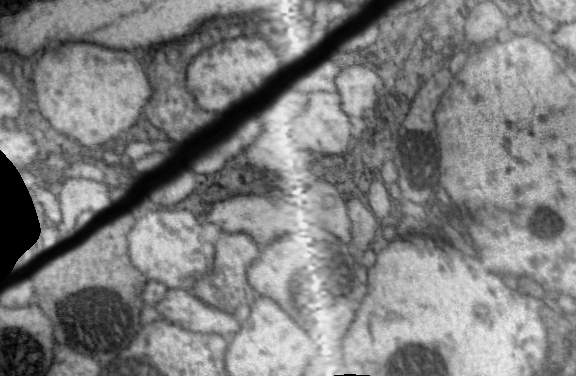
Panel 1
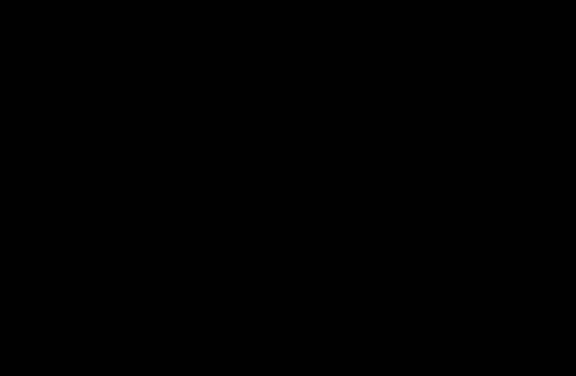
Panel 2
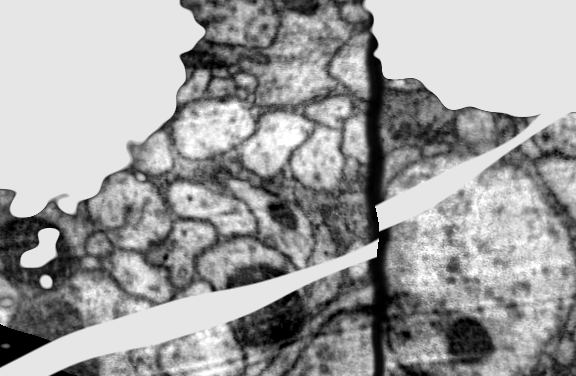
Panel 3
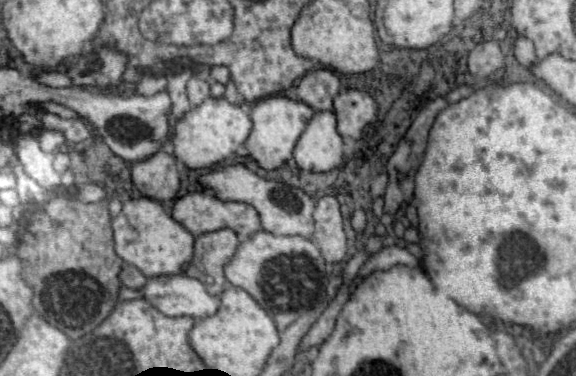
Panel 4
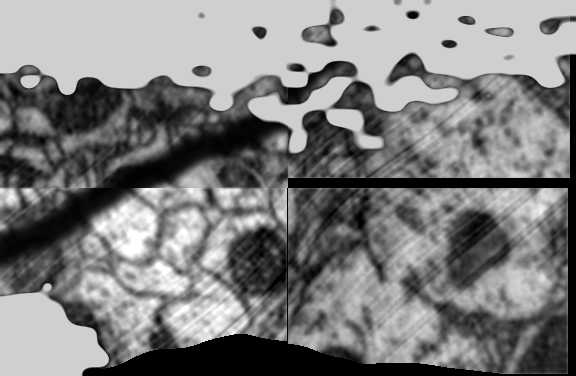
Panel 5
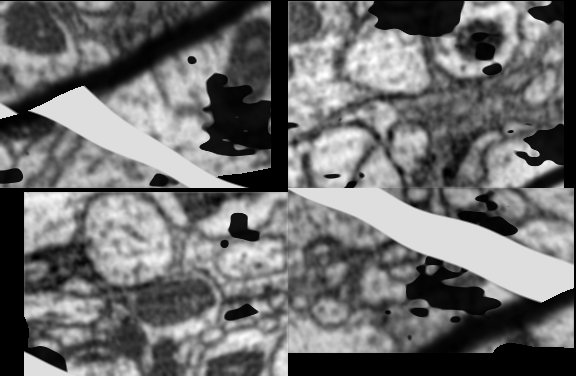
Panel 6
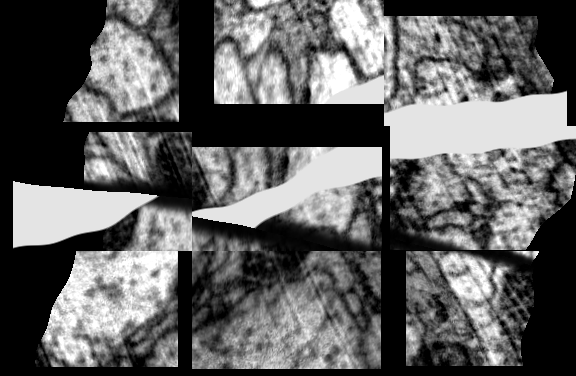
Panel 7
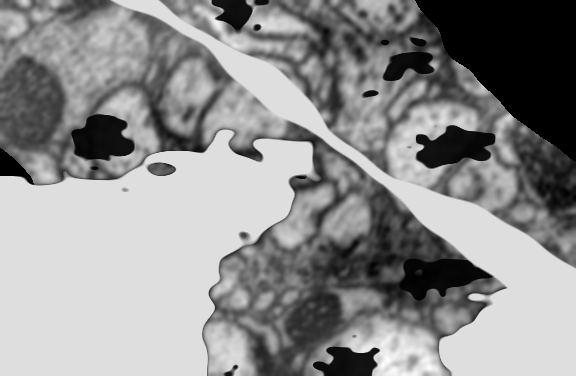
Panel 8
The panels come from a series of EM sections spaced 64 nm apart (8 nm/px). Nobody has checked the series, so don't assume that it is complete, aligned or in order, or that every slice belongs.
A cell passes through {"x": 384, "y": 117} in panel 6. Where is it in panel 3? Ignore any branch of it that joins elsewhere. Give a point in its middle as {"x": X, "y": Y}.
{"x": 331, "y": 112}

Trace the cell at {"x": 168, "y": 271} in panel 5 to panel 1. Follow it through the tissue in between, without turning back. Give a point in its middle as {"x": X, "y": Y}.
{"x": 183, "y": 308}

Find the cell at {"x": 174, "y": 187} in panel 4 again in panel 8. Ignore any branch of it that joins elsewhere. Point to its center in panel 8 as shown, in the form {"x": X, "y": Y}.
{"x": 187, "y": 94}

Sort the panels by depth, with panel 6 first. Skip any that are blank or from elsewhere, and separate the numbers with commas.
6, 5, 4, 3, 1, 8, 7

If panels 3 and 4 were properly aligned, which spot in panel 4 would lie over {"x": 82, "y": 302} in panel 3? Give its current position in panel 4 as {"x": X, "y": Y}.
{"x": 122, "y": 333}

